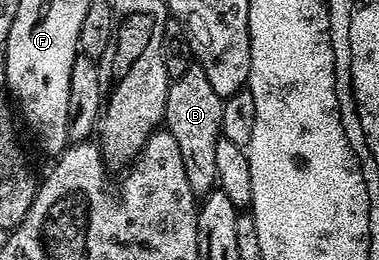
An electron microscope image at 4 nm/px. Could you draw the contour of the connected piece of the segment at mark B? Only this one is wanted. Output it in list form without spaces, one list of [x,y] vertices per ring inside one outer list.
[[[196,62],[180,74],[180,78],[169,81],[167,90],[165,131],[176,138],[180,146],[180,158],[184,158],[184,174],[188,174],[188,186],[192,186],[195,197],[201,198],[215,191],[218,183],[216,174],[216,142],[222,134],[223,97],[212,90],[208,74]]]

